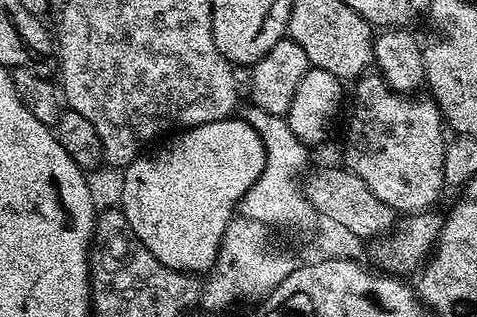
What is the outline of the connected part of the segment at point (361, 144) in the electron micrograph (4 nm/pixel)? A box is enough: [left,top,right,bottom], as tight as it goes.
[341,71,447,214]

